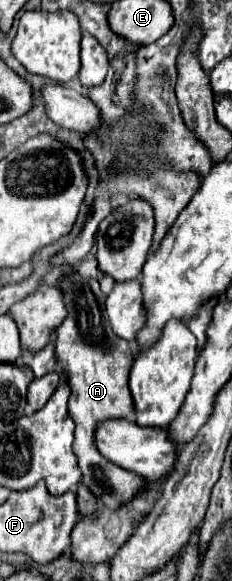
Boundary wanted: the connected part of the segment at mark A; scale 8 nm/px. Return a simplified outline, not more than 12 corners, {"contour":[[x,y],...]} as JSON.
{"contour":[[66,268],[54,332],[72,388],[74,454],[100,506],[146,480],[106,460],[96,426],[128,418],[130,342],[114,336],[98,280]]}

